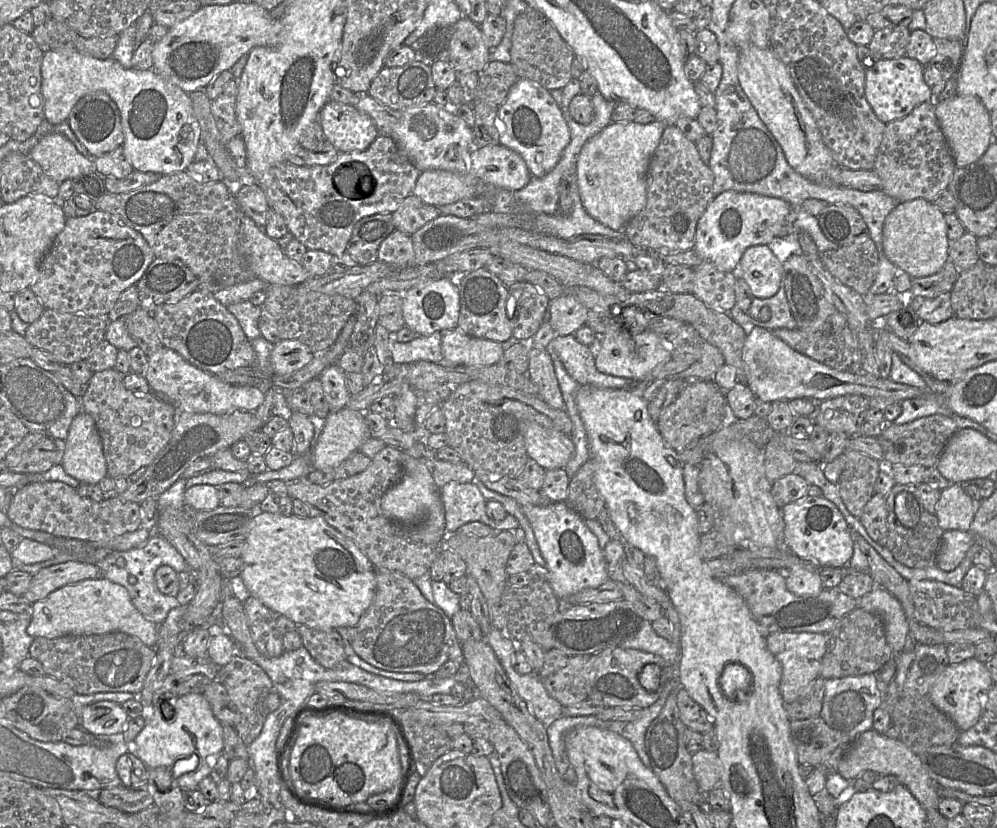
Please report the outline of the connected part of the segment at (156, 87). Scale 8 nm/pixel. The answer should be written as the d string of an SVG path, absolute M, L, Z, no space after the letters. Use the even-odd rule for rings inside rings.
M52 50L43 55L41 64L41 91L44 99L45 119L53 124L68 120L75 104L85 95L104 91L116 104L123 130L122 149L135 171L169 175L185 171L194 161L200 142L200 126L195 118L189 94L159 76L153 69L125 69L113 58L104 60L70 50Z

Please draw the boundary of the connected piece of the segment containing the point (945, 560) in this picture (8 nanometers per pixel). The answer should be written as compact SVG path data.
M944 531L935 565L943 571L956 569L976 541L977 539L971 531Z

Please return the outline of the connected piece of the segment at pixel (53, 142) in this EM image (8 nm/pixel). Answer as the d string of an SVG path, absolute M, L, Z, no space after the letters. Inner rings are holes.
M61 134L43 137L30 151L30 157L44 173L57 182L91 173L94 162L85 158Z

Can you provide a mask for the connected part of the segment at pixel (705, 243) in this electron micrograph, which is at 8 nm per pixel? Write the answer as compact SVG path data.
M724 191L714 197L698 221L695 251L704 262L712 263L721 271L733 272L746 249L769 245L778 237L790 212L791 205L780 198Z

